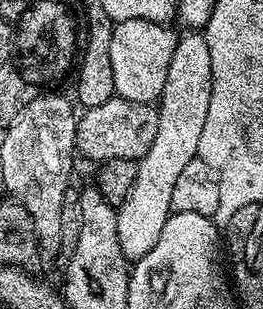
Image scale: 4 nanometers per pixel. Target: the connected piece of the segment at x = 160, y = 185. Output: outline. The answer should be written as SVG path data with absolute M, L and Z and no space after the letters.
M186 33L176 43L174 57L166 73L166 85L162 89L158 100L158 133L154 133L154 145L146 149L146 153L138 160L136 168L138 177L134 177L134 189L130 189L130 197L119 204L118 217L118 245L122 247L125 259L135 261L146 257L150 249L162 237L162 225L166 225L172 214L172 198L174 184L182 174L182 169L190 165L190 161L198 156L198 141L202 141L202 128L206 126L206 113L210 113L210 93L212 92L212 70L210 69L210 45L200 33Z

